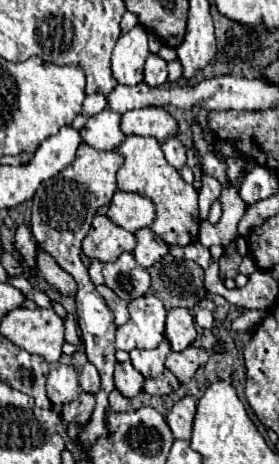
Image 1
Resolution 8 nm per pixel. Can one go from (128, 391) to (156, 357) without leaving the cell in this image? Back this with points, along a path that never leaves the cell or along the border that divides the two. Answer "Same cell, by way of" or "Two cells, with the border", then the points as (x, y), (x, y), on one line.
Two cells, with the border (130, 361), (132, 361), (132, 366), (145, 379)

